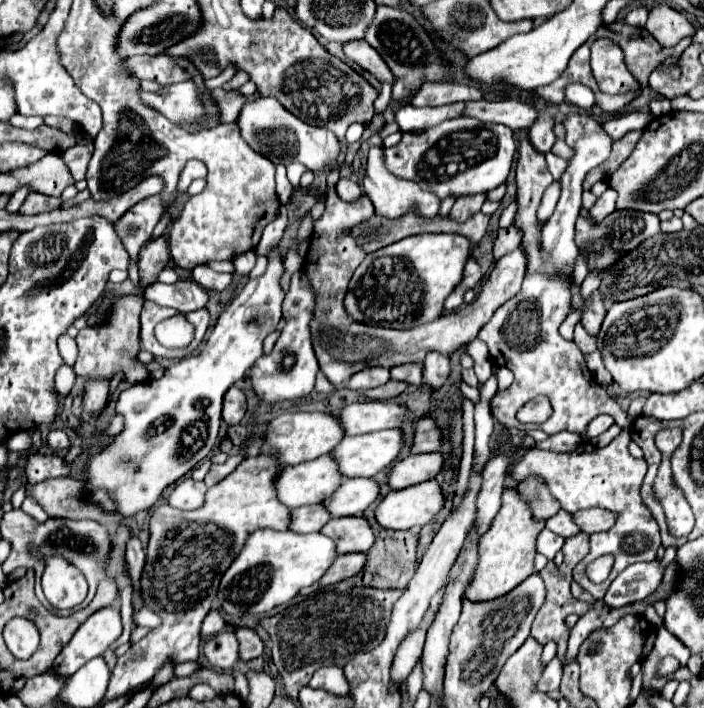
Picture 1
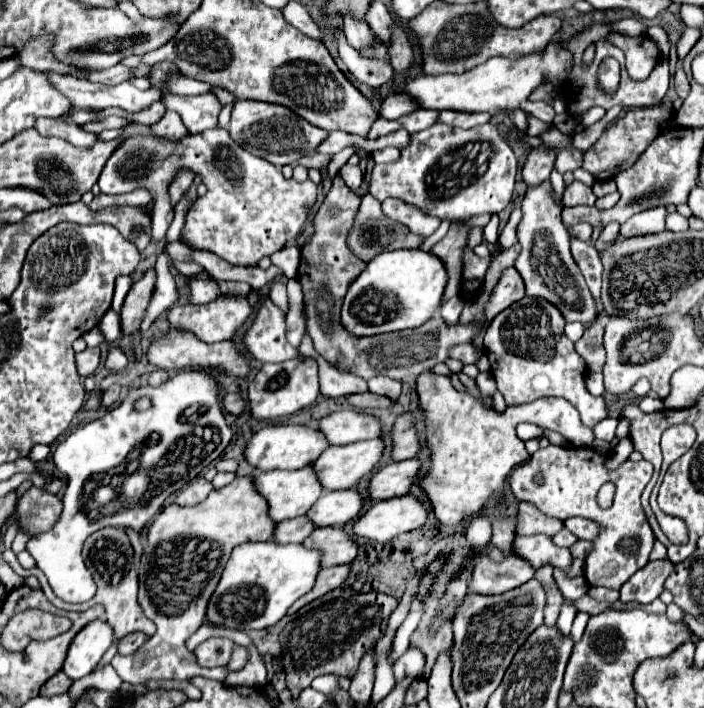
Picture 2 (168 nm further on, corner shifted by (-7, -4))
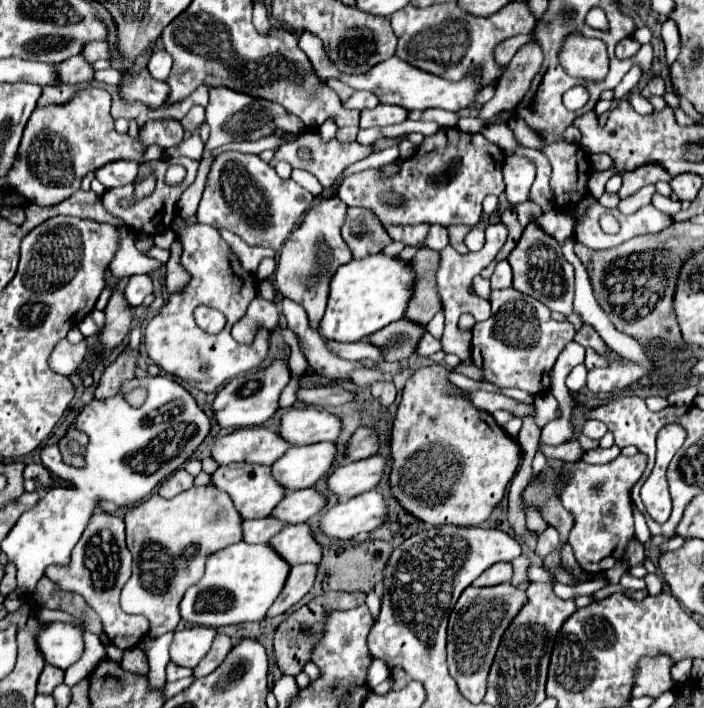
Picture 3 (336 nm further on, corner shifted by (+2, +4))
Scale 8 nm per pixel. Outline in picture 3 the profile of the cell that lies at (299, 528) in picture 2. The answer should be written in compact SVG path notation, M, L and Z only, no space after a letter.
M268 516L268 518L258 518L258 520L244 520L242 530L244 530L244 540L252 544L262 544L270 542L272 536L276 536L284 528L284 522Z

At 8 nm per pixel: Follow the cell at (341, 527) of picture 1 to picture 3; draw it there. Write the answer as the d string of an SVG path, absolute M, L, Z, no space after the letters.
M310 524L286 526L280 534L276 534L276 538L272 538L270 544L274 550L280 550L280 556L292 566L304 562L320 564L324 552L322 546L316 542Z

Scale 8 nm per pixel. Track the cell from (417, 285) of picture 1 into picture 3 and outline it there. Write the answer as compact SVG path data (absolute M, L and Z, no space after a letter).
M384 252L340 266L330 282L330 298L320 322L320 336L338 342L358 342L390 322L404 318L414 294L414 284L416 270L412 262L404 262L398 256L386 256Z

